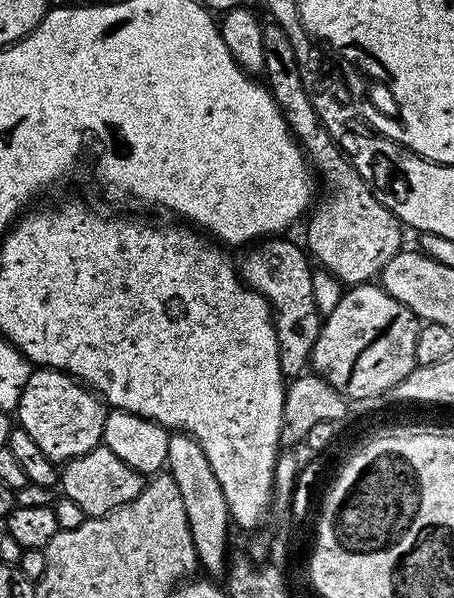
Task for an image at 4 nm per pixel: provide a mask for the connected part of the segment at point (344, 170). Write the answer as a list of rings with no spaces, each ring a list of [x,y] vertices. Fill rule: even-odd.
[[[267,22],[263,25],[263,37],[265,66],[262,75],[267,76],[266,87],[270,88],[275,105],[283,112],[285,122],[291,127],[291,135],[303,149],[318,183],[320,180],[327,191],[323,201],[320,204],[318,201],[310,213],[306,251],[318,267],[329,270],[329,274],[336,276],[345,286],[374,281],[385,265],[397,253],[404,251],[404,225],[388,208],[381,206],[381,202],[377,202],[361,174],[353,170],[347,155],[339,149],[329,130],[325,130],[317,110],[313,110],[313,102],[309,102],[305,94],[297,66],[297,54],[293,54],[293,42],[289,42],[289,34],[285,34],[281,25]]]

